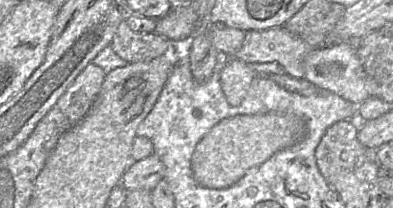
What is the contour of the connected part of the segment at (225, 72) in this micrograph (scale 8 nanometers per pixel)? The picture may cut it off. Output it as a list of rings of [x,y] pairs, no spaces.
[[[236,57],[228,58],[220,68],[220,84],[229,105],[237,106],[242,102],[256,76],[248,63]]]

